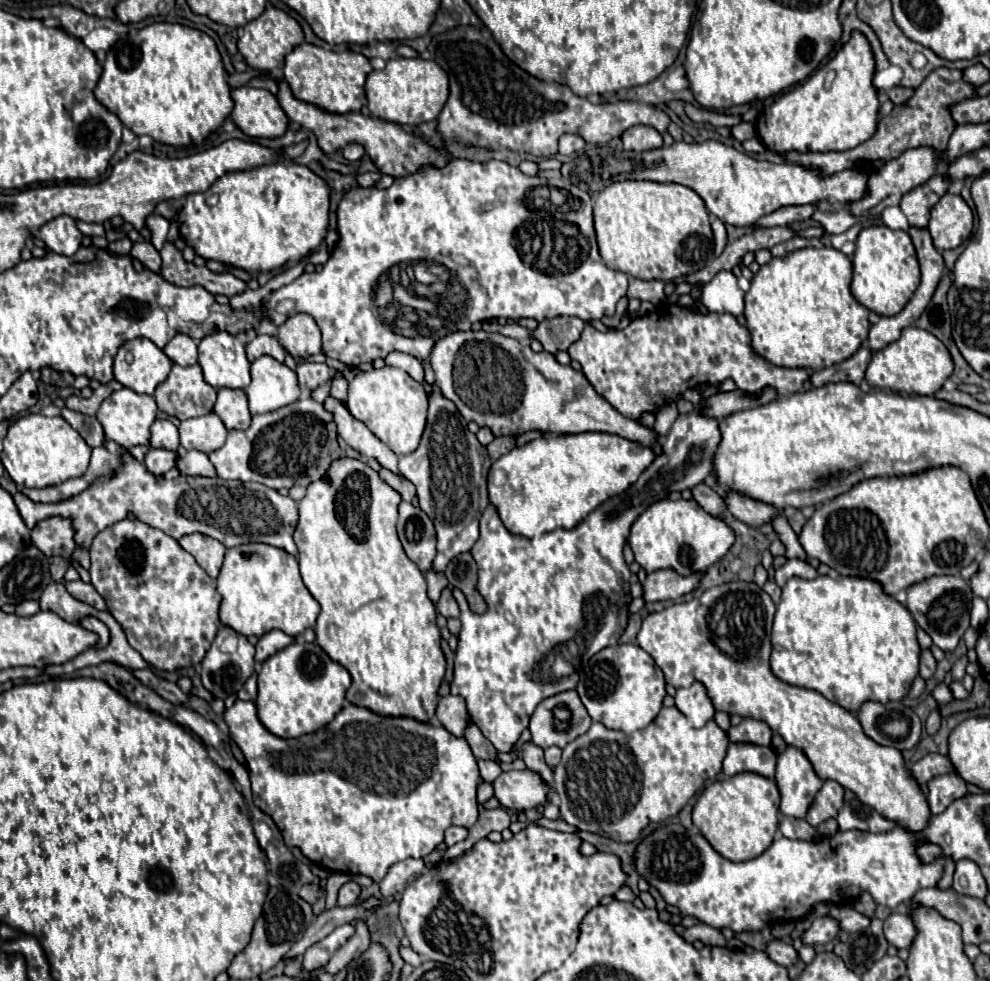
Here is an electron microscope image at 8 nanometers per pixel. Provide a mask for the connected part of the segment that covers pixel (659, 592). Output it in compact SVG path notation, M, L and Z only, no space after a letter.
M672 569L664 571L654 571L642 581L644 589L644 601L646 603L656 603L656 601L666 601L666 599L676 599L684 593L690 593L700 581L700 575L690 575L682 577Z

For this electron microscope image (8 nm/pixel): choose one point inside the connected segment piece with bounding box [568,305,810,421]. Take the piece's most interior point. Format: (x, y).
(637, 370)

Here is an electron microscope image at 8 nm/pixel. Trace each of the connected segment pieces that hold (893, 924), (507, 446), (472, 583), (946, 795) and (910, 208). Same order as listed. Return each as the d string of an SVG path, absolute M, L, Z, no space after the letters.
M892 913L884 921L884 935L890 945L894 945L898 949L910 949L910 945L916 939L916 925L908 915Z
M496 437L496 439L486 447L486 451L488 451L490 461L494 463L500 455L508 453L512 447L514 447L514 439L512 439L512 437Z
M462 553L462 555L454 557L448 563L444 573L446 573L450 585L460 589L468 597L472 607L478 605L478 611L486 611L486 603L476 591L476 561L472 559L470 553Z
M948 773L948 775L938 775L936 779L928 781L928 805L930 805L930 813L932 815L940 815L942 811L946 811L946 807L956 801L962 799L966 795L966 783L958 773Z
M944 175L932 177L926 185L912 189L908 195L902 197L900 209L908 217L910 227L926 227L930 219L932 205L948 191L948 179Z

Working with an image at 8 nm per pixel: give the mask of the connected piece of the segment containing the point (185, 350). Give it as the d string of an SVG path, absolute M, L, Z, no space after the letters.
M178 333L166 347L164 353L178 365L196 365L198 347L196 341L184 333Z

